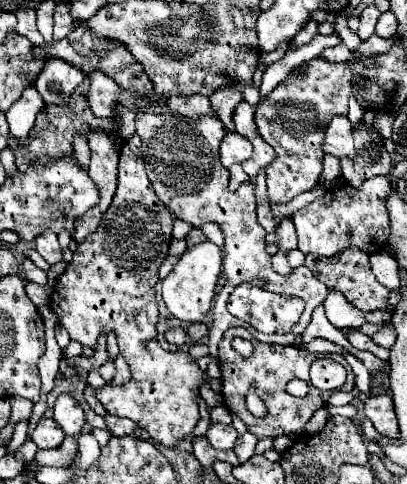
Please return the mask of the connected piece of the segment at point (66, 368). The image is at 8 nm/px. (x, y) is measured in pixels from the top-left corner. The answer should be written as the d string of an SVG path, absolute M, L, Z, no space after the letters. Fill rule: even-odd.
M100 334L98 344L96 344L96 354L92 358L84 358L84 356L62 358L54 388L48 394L48 408L54 406L54 402L60 394L70 394L74 400L82 402L82 406L84 406L86 400L84 400L82 394L84 394L84 388L86 388L88 370L100 368L108 360L110 360L110 356L108 356L108 350L106 350L106 334Z

